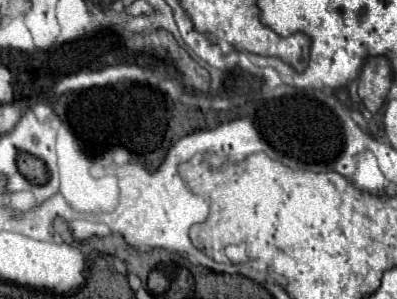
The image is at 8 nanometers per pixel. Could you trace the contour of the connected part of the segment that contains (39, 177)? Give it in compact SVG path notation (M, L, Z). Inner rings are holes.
M21 153L17 159L17 167L21 171L21 175L31 181L33 185L45 185L49 179L49 173L45 169L45 163L29 153Z

